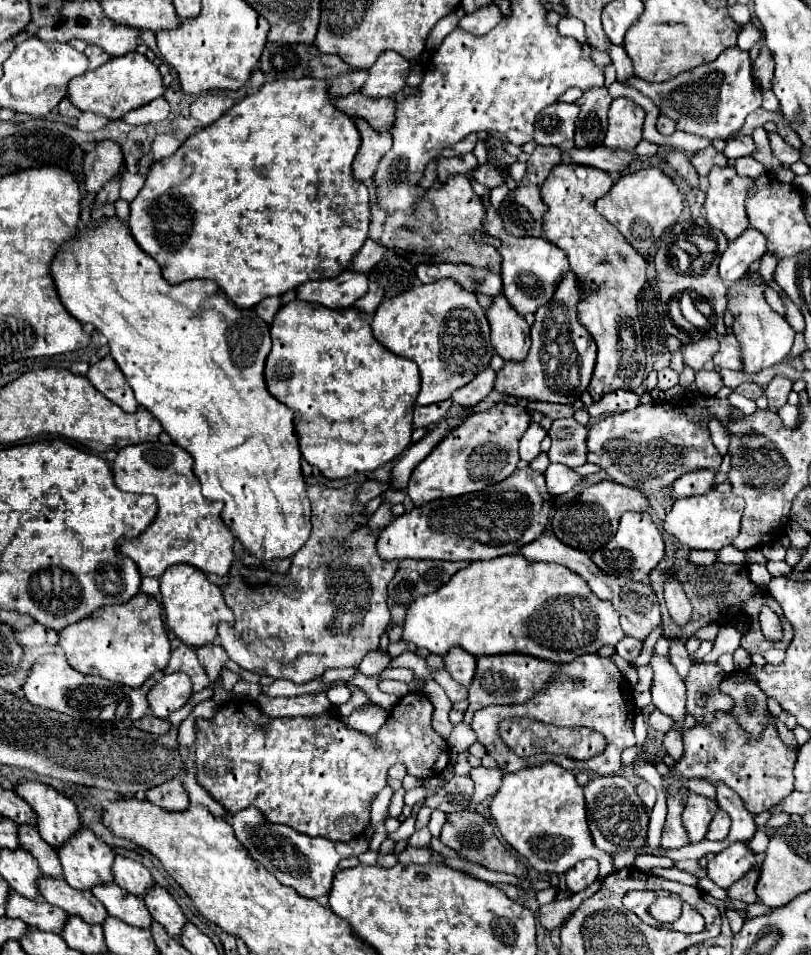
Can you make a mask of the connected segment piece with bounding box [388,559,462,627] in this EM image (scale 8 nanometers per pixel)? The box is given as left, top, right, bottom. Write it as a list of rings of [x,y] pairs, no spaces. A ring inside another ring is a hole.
[[[404,559],[396,571],[396,577],[388,585],[388,607],[392,613],[390,625],[400,625],[408,605],[414,597],[430,593],[448,583],[450,577],[462,569],[462,561],[420,561]]]

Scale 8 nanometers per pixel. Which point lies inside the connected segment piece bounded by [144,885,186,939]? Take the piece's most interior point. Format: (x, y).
(162, 907)

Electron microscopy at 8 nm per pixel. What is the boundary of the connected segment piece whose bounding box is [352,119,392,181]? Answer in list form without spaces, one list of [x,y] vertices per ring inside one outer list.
[[[354,119],[354,125],[360,131],[362,143],[354,157],[352,171],[358,181],[366,181],[376,171],[380,157],[384,157],[384,153],[388,153],[388,149],[392,147],[392,135],[386,129],[372,129],[364,119]]]

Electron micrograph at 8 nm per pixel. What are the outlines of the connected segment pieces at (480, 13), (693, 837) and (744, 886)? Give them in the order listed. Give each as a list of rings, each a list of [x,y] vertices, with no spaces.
[[[492,3],[488,7],[480,7],[472,13],[466,13],[460,21],[458,27],[472,33],[472,35],[486,35],[492,31],[492,27],[496,27],[496,23],[500,23],[502,13],[500,9]]]
[[[690,793],[686,809],[682,813],[682,825],[686,827],[688,841],[690,843],[700,843],[706,837],[708,825],[710,825],[710,815],[714,815],[716,803],[700,797],[696,793]]]
[[[758,867],[752,869],[748,875],[744,875],[740,881],[736,881],[730,889],[728,889],[728,899],[730,901],[742,901],[742,903],[756,903],[758,897],[754,893],[754,885],[758,881]]]

